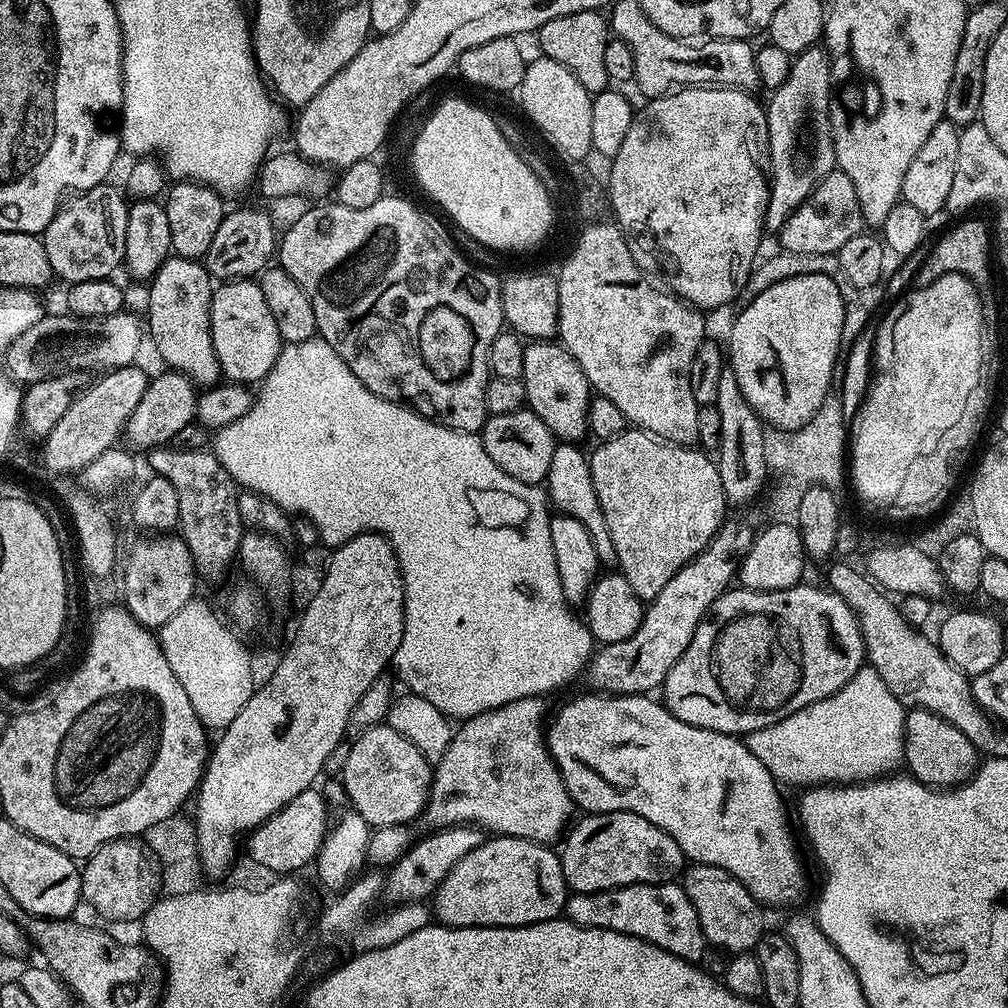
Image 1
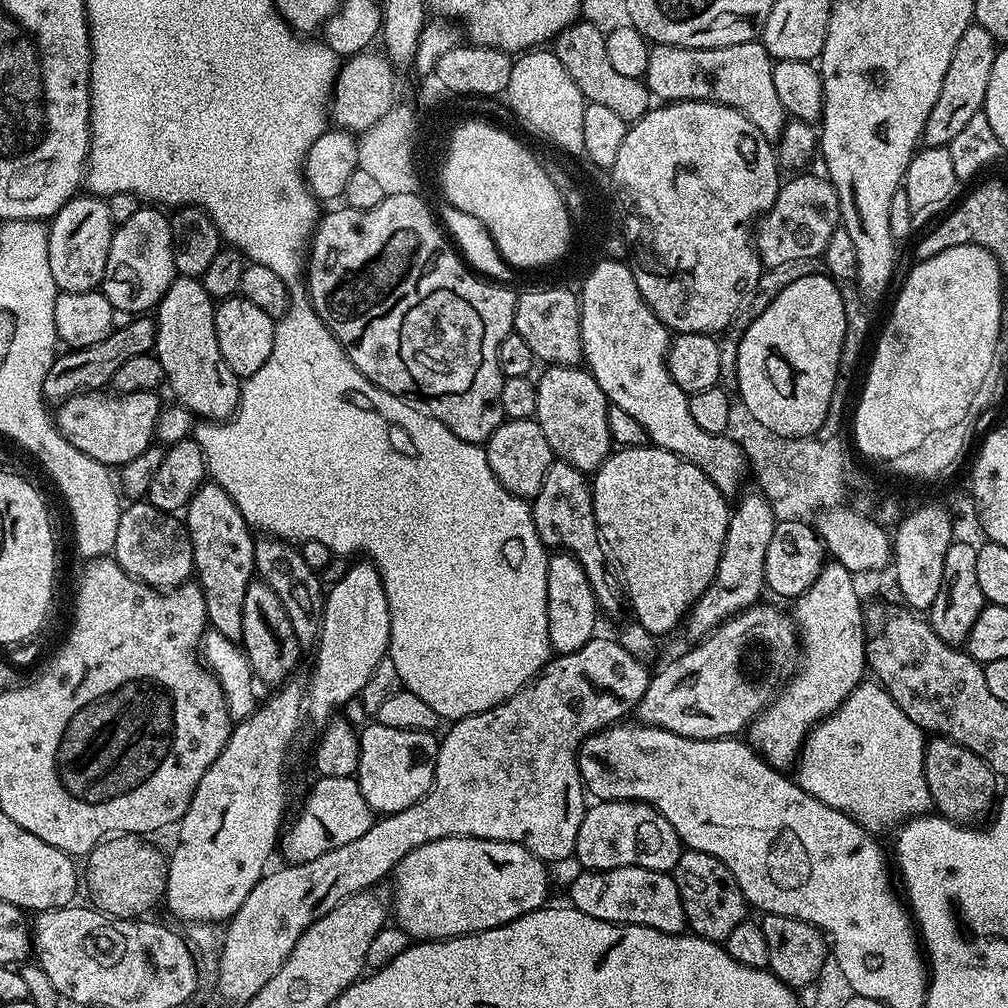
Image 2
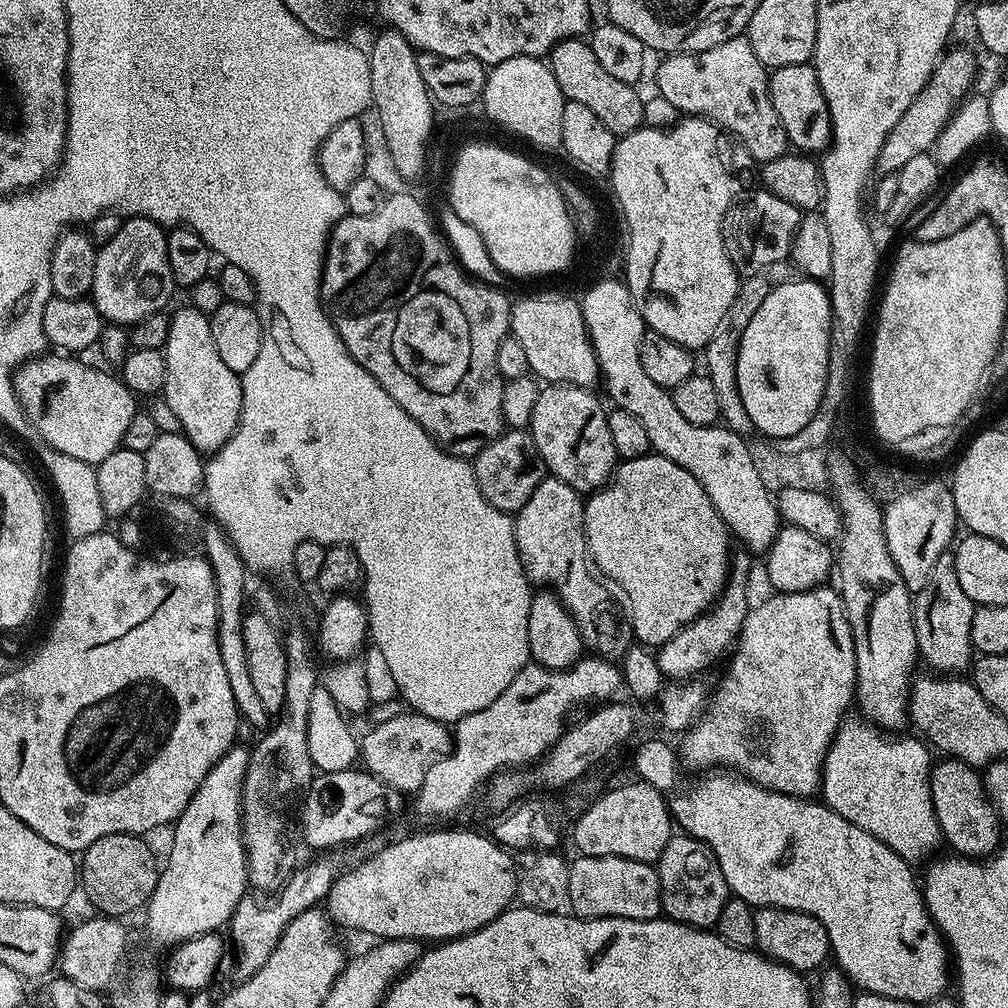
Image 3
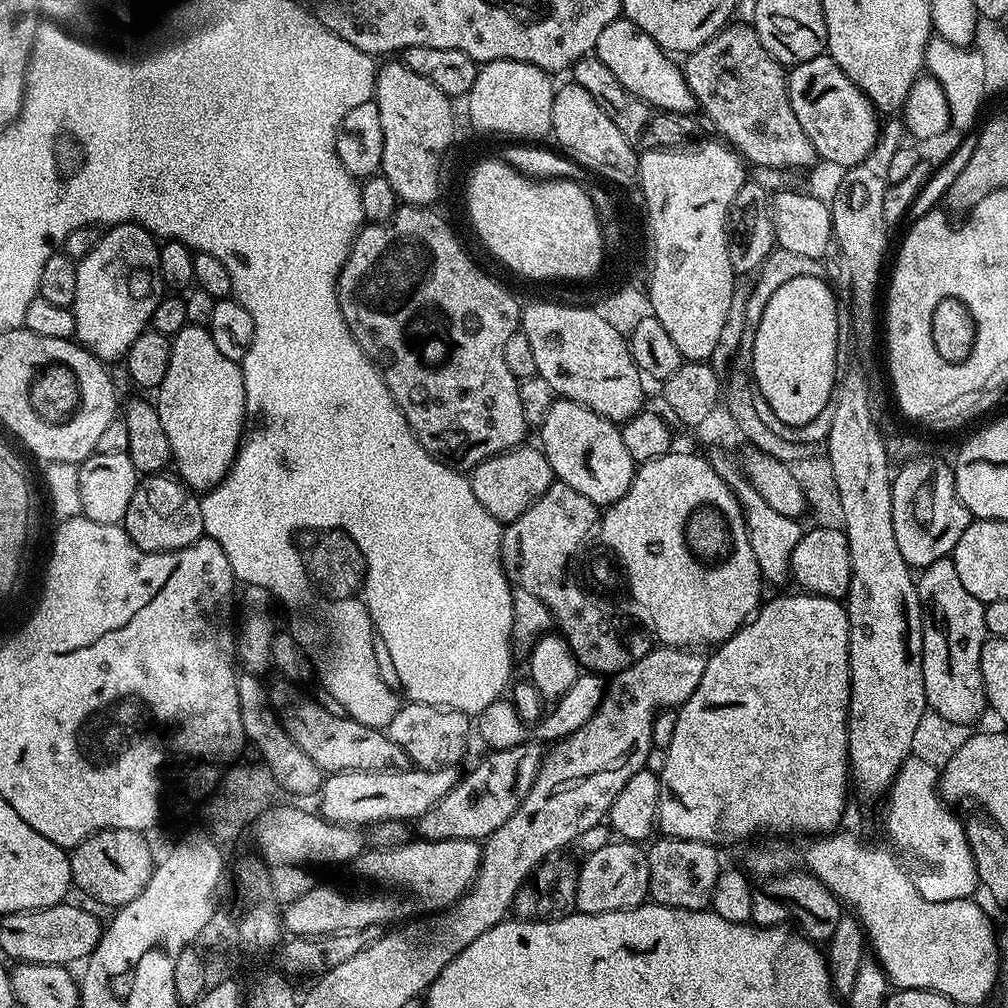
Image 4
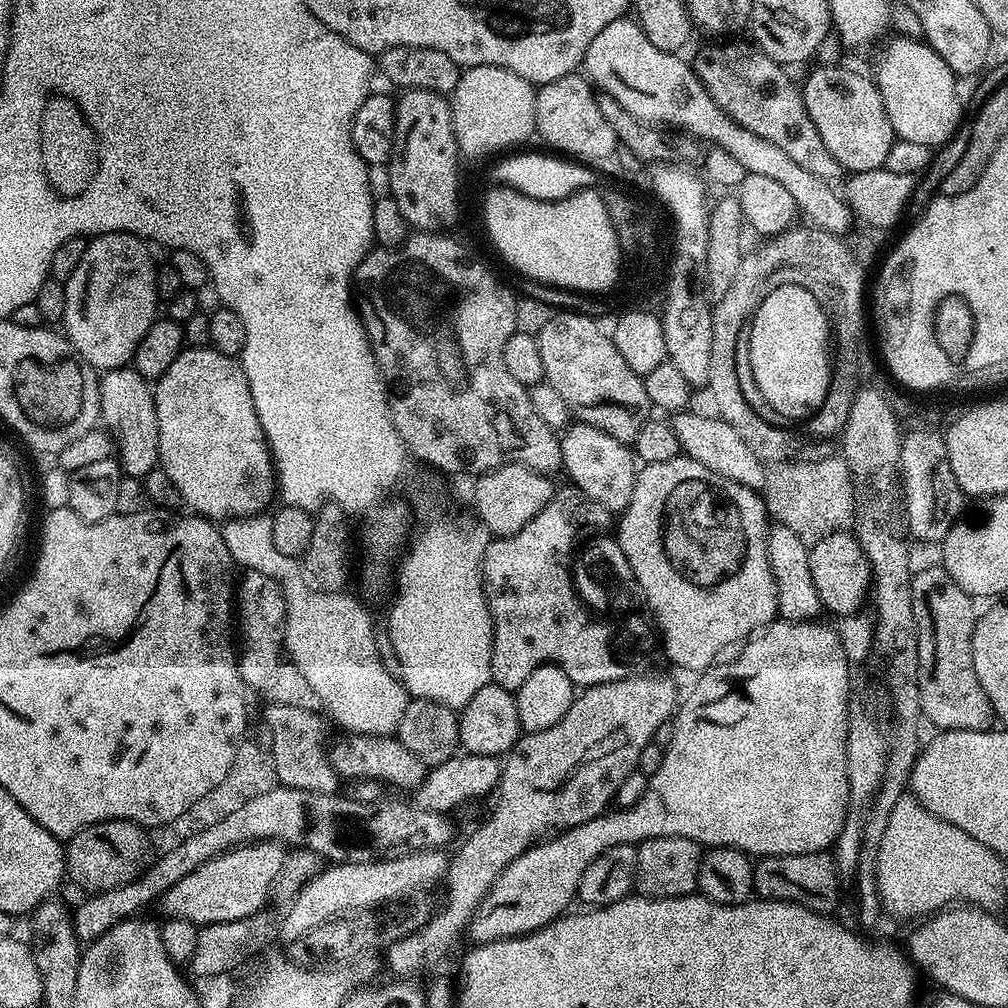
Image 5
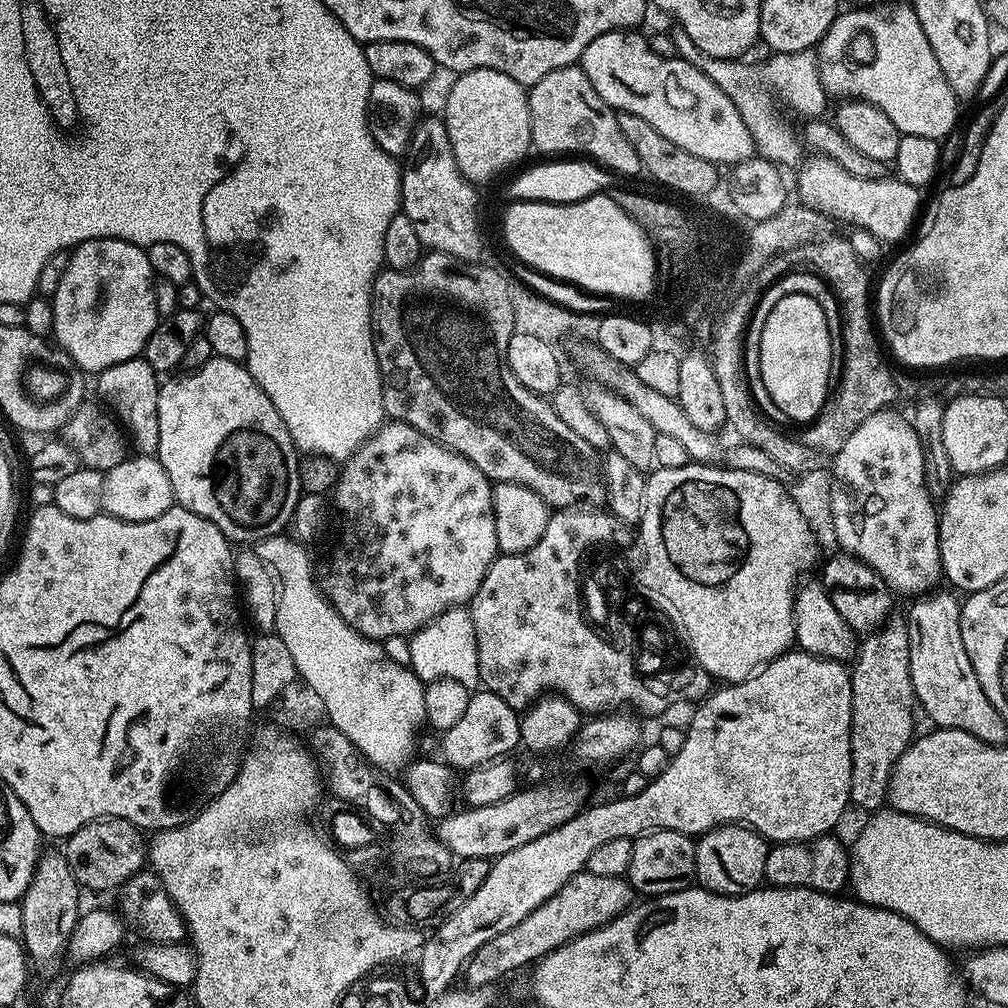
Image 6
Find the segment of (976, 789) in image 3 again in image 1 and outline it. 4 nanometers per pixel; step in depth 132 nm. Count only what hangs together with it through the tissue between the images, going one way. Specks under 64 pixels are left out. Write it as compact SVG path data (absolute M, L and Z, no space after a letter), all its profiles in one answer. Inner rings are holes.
M909 709L904 718L904 758L907 771L932 787L956 787L972 777L980 762L980 754L962 731L932 711Z

